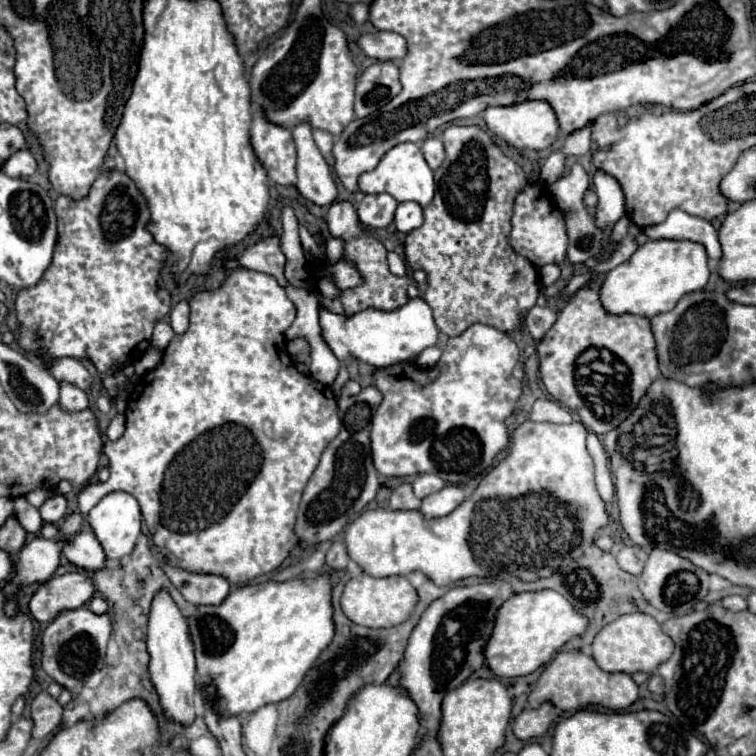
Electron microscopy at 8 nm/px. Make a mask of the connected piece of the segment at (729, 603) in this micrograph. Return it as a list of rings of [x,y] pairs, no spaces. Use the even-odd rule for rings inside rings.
[[[726,596],[726,598],[722,598],[722,606],[730,612],[740,612],[740,610],[748,608],[748,602],[742,596]]]

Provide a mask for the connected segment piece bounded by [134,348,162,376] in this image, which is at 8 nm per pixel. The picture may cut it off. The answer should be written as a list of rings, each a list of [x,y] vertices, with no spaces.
[[[150,348],[136,364],[134,364],[134,368],[136,368],[136,374],[138,376],[142,376],[144,372],[148,372],[148,370],[152,370],[158,362],[160,362],[160,358],[162,358],[162,352],[160,350],[154,350],[154,348]]]

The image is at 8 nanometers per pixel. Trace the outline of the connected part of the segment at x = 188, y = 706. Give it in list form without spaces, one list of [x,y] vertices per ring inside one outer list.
[[[158,590],[148,620],[148,654],[150,654],[150,676],[152,684],[160,694],[160,704],[166,712],[166,718],[172,718],[180,724],[190,724],[196,718],[196,658],[194,658],[194,642],[190,642],[190,628],[186,626],[186,618],[180,608],[168,594],[168,590]]]

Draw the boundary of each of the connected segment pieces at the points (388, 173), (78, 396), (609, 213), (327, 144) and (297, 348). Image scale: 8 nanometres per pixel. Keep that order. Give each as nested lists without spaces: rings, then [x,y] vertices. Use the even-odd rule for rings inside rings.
[[[404,142],[404,144],[398,144],[392,150],[388,150],[374,170],[364,172],[358,178],[358,186],[364,194],[388,192],[398,202],[412,200],[412,202],[418,202],[422,208],[426,208],[434,200],[434,174],[430,170],[428,162],[424,160],[424,154],[422,154],[418,142]]]
[[[62,382],[60,384],[60,400],[58,400],[58,406],[62,406],[62,410],[66,412],[78,412],[78,410],[84,410],[88,408],[88,398],[86,398],[86,392],[72,386],[72,384],[66,384]]]
[[[596,172],[592,182],[594,182],[596,194],[598,194],[594,222],[600,230],[606,230],[612,222],[616,222],[618,218],[622,218],[626,214],[624,212],[624,194],[622,194],[620,184],[604,172]]]
[[[314,130],[314,140],[316,140],[316,144],[318,144],[320,152],[324,154],[326,162],[332,166],[332,164],[334,164],[334,158],[332,158],[330,150],[332,150],[332,144],[334,144],[334,140],[336,140],[336,138],[334,138],[330,132],[326,132],[326,130]]]
[[[298,338],[298,340],[294,340],[294,342],[288,344],[288,352],[292,354],[294,360],[308,360],[310,346],[308,346],[308,342],[304,338]]]

